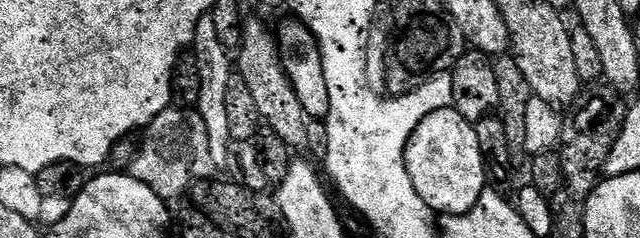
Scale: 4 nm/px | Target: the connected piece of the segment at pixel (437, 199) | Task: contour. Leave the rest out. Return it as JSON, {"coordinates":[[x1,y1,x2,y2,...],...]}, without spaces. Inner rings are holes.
{"coordinates":[[453,106,429,114,429,118,413,130,403,161,409,170,409,178,413,178,413,190,417,190,435,214,460,216,473,210,489,184,487,164,481,154,481,142,477,142,475,125]]}

